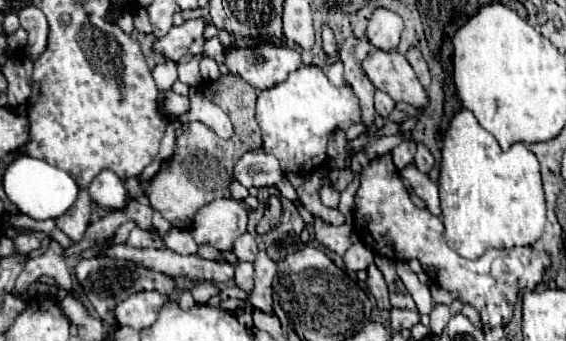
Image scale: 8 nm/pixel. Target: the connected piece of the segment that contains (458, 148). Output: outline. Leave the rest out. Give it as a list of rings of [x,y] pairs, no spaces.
[[[467,109],[455,113],[445,131],[437,183],[445,225],[443,237],[461,257],[477,259],[487,249],[533,245],[545,231],[545,195],[535,153],[523,143],[501,151],[497,139]]]

